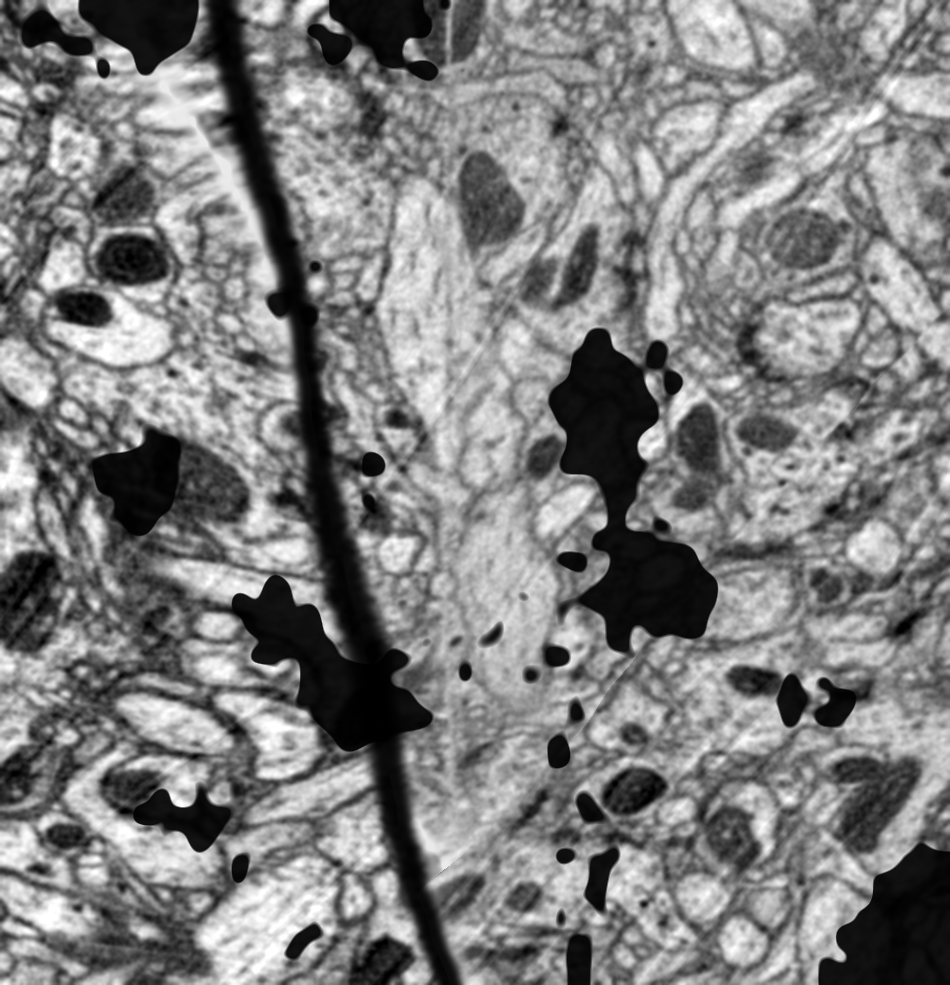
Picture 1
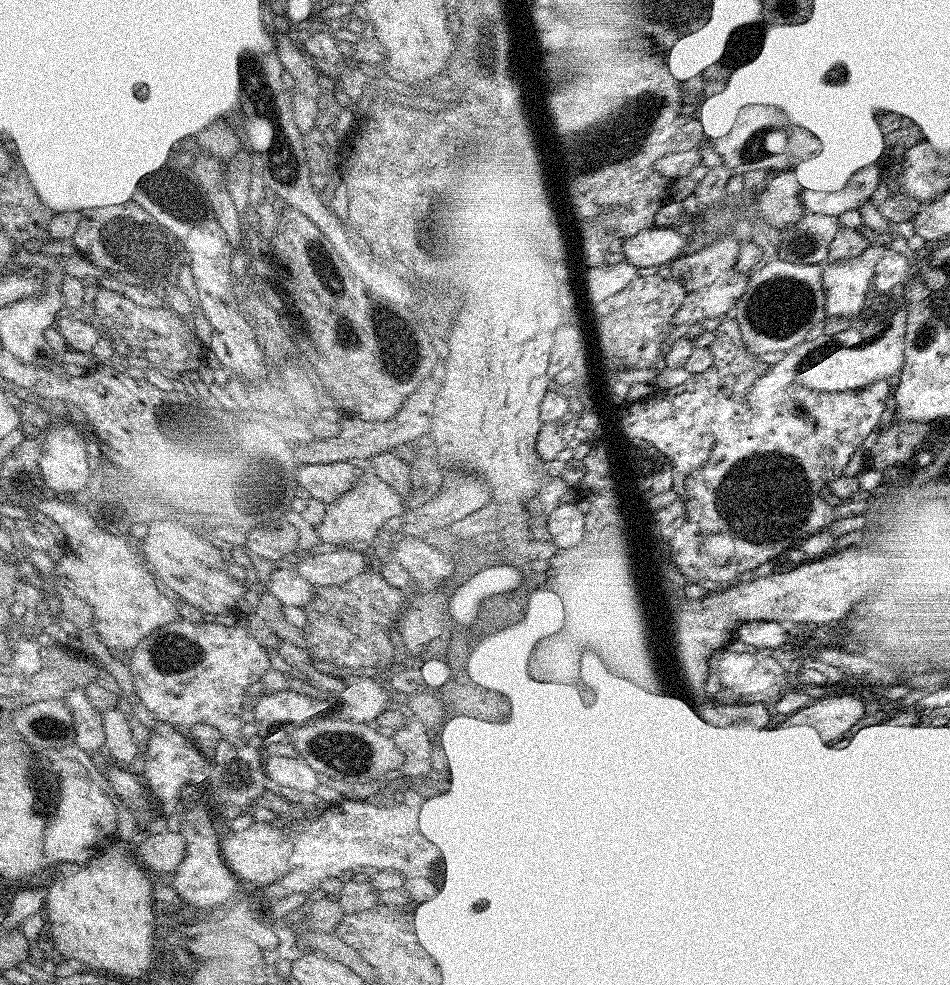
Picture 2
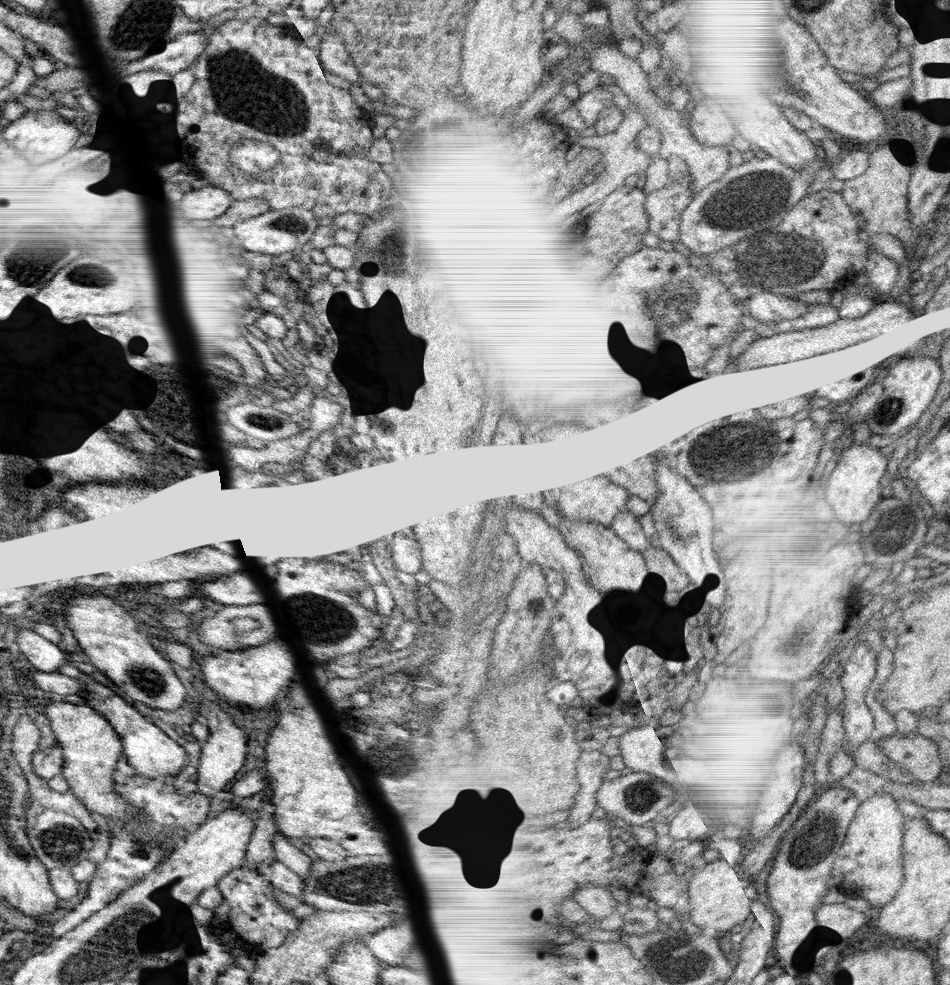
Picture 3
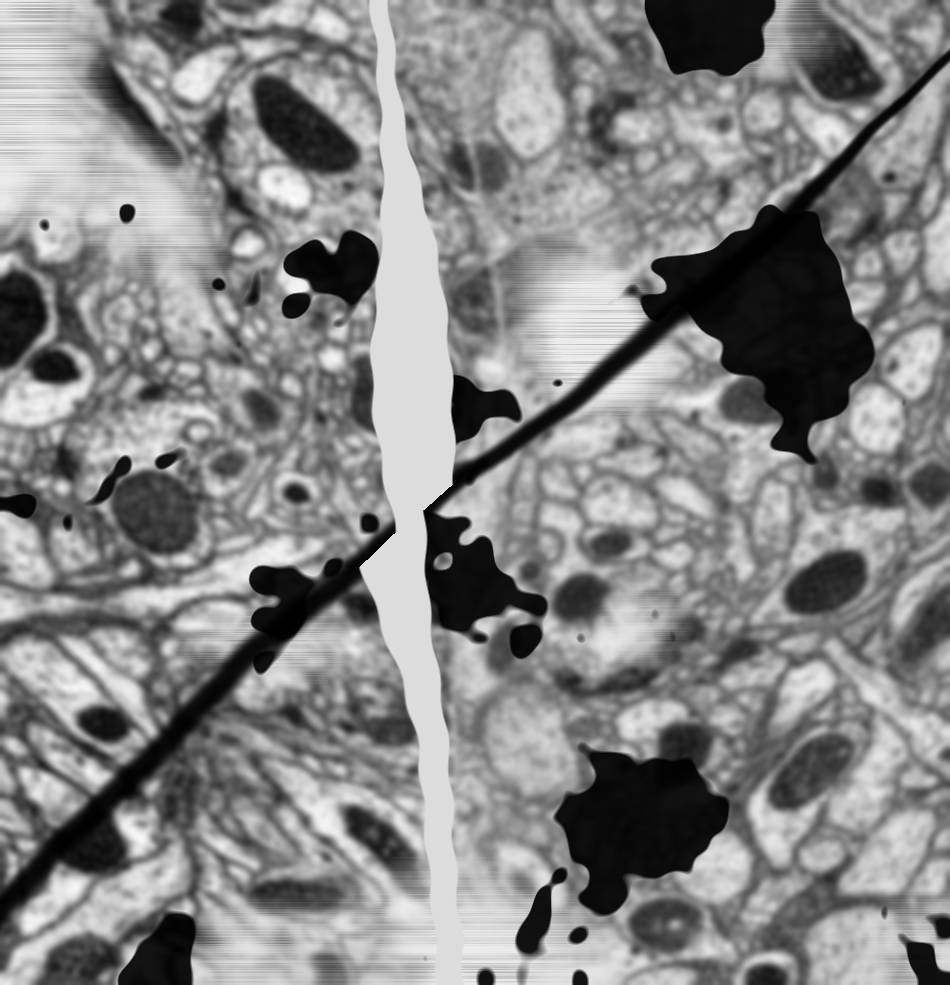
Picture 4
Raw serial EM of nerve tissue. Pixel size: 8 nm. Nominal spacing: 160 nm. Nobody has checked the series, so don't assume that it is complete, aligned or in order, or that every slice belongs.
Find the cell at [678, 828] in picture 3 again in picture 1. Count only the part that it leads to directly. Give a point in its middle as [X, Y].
[684, 807]

